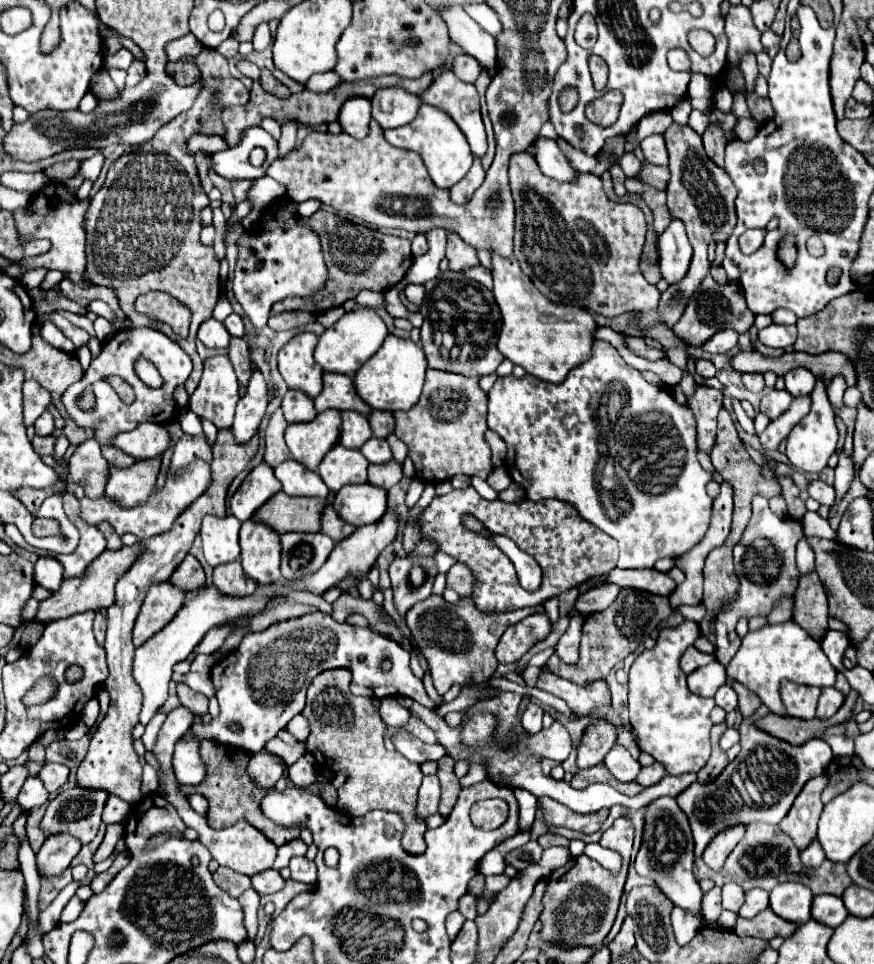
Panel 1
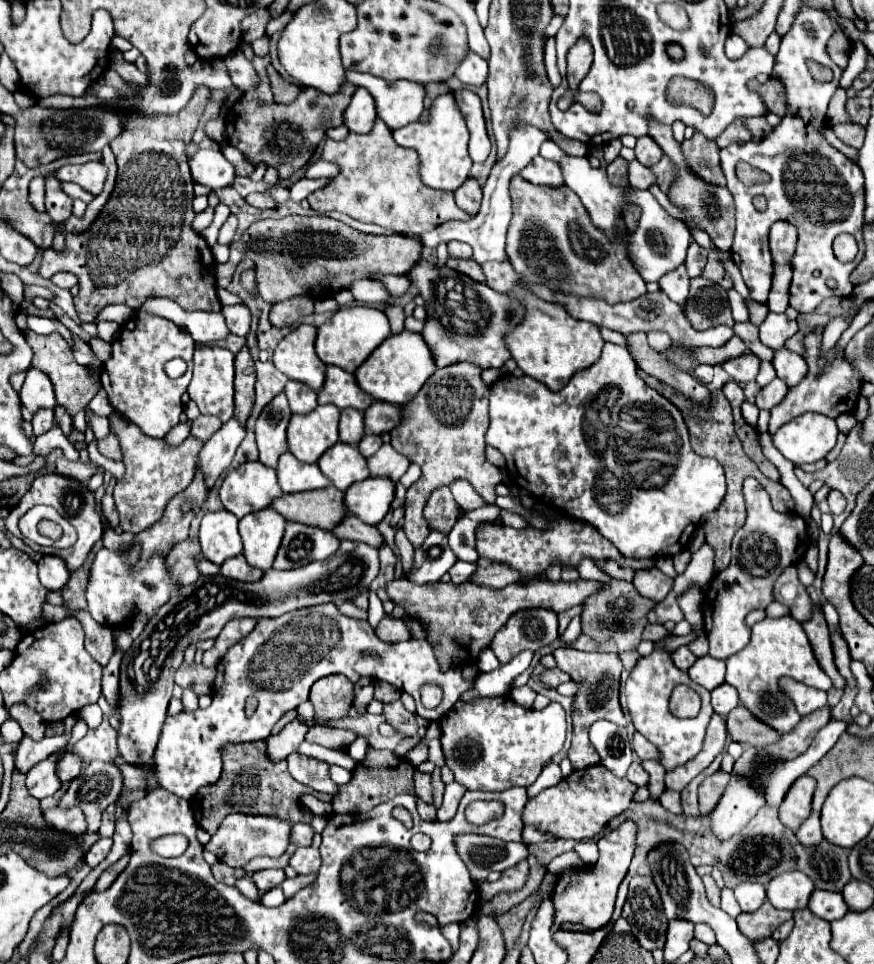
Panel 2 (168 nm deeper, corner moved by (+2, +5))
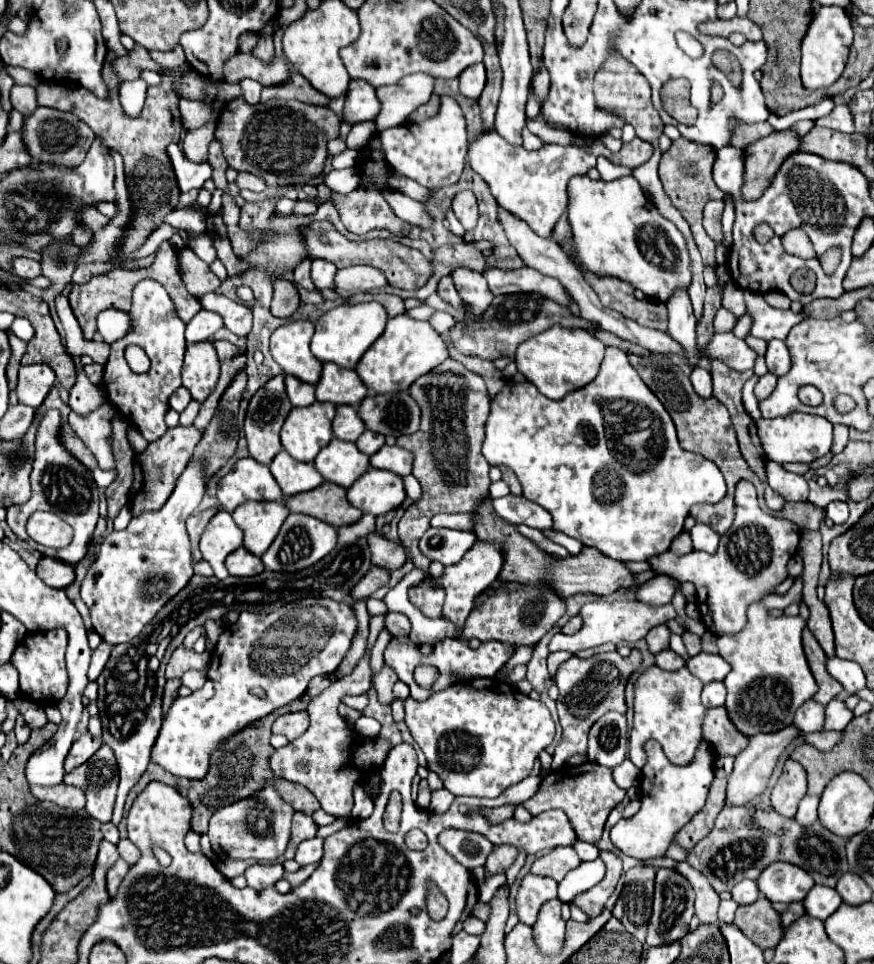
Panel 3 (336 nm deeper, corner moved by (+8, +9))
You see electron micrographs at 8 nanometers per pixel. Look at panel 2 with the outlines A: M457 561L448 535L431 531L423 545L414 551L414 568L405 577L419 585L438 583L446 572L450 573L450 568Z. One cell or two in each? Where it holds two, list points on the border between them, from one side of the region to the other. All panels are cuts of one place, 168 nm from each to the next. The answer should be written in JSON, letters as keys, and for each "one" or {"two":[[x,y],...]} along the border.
{"A":"one"}

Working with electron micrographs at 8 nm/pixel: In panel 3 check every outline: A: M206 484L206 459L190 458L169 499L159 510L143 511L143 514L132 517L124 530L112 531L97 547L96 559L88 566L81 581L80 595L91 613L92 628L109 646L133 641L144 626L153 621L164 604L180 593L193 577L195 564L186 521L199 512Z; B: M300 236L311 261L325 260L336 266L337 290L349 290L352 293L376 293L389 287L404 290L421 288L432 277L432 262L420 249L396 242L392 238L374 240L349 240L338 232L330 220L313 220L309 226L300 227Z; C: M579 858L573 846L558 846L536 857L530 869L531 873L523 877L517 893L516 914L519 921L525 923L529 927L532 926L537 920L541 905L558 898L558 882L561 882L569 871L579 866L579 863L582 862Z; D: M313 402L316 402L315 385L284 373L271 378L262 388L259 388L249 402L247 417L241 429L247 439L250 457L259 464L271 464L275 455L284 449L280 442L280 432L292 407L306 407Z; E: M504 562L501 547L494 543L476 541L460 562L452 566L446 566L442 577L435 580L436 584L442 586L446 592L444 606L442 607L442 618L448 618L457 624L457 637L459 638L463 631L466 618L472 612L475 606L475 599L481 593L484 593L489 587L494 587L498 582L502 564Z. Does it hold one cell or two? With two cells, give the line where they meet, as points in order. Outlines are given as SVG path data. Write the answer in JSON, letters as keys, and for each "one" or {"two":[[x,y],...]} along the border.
{"A":"one","B":{"two":[[338,269],[353,264],[372,265],[381,270],[389,286]]},"C":{"two":[[531,873],[550,876],[557,882]]},"D":{"two":[[284,375],[284,390],[292,406]]},"E":"one"}

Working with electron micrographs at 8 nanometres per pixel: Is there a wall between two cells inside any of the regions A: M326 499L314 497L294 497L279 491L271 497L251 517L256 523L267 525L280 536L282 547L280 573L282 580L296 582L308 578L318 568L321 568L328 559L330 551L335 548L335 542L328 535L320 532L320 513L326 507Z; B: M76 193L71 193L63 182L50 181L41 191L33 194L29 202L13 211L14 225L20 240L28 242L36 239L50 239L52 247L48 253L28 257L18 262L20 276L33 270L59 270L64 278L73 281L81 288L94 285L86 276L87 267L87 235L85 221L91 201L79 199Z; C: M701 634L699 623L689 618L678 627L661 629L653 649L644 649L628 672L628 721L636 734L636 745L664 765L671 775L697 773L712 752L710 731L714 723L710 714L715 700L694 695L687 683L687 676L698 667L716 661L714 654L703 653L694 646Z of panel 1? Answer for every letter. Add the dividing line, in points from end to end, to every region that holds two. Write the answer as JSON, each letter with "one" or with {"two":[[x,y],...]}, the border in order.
{"A":{"two":[[319,532],[289,531],[279,535]]},"B":"one","C":{"two":[[693,646],[689,646],[679,659],[679,666],[687,675]]}}

